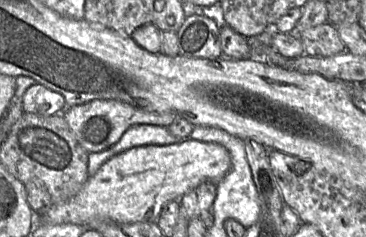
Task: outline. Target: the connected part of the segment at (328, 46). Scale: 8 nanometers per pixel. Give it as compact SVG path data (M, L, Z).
M330 23L304 30L300 33L299 39L306 56L331 57L346 50L336 27Z

